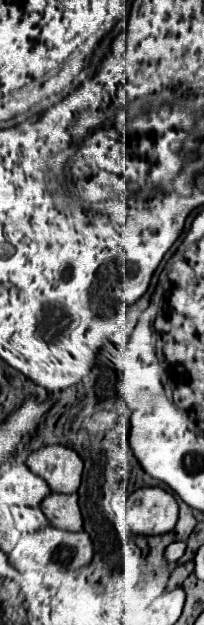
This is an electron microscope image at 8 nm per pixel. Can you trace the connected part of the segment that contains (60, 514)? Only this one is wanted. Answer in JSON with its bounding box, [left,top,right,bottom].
[42,492,84,532]

